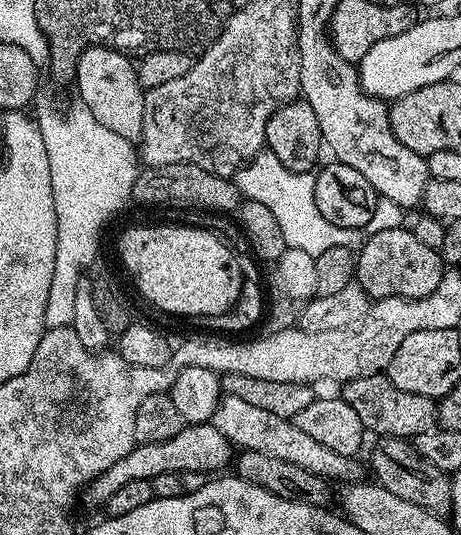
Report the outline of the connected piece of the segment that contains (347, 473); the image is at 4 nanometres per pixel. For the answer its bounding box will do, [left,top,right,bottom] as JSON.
[211,394,362,484]

